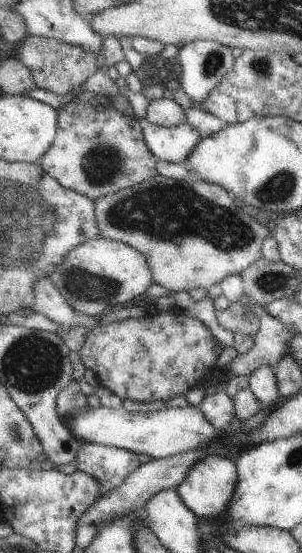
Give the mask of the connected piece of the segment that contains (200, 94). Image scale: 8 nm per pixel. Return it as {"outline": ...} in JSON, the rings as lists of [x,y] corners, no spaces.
{"outline":[[[196,40],[180,48],[177,56],[182,69],[181,88],[196,103],[204,97],[232,69],[235,58],[232,47],[214,40]]]}

